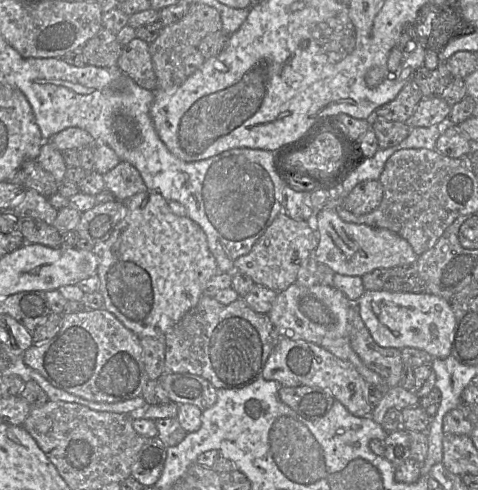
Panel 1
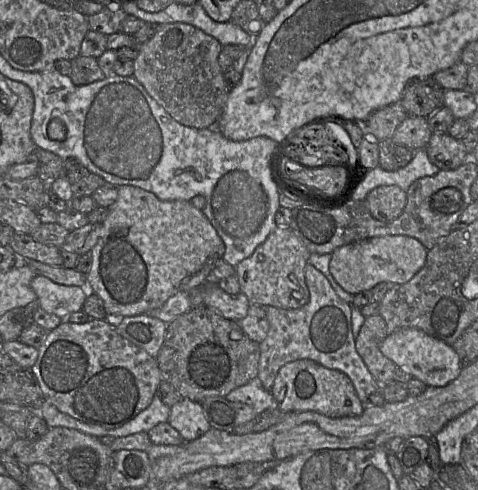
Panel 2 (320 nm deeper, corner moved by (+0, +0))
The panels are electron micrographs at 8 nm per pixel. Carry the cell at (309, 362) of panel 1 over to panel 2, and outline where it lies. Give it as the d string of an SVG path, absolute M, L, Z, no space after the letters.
M309 359L285 364L277 374L271 394L275 399L275 406L284 413L315 411L331 418L338 418L359 416L364 410L364 404L358 398L346 374L328 369Z

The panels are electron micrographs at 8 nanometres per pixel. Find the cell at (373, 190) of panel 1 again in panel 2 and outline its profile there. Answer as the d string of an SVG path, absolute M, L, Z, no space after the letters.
M397 185L378 186L367 194L365 202L375 219L391 222L402 214L407 203L407 193Z

